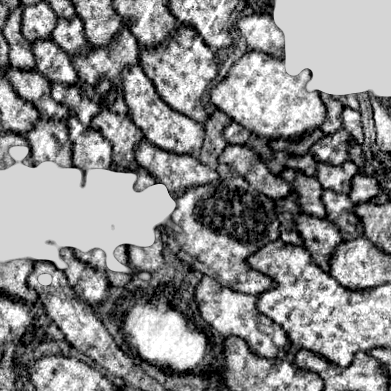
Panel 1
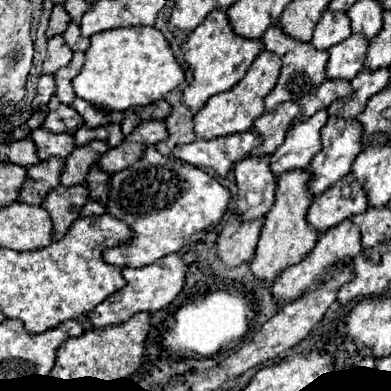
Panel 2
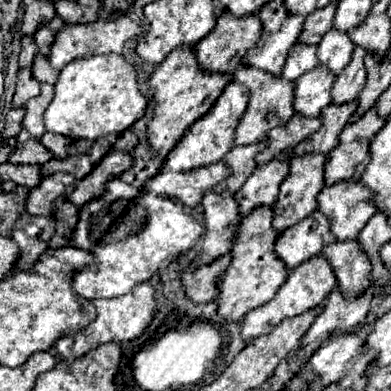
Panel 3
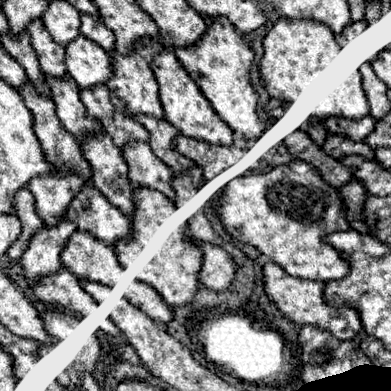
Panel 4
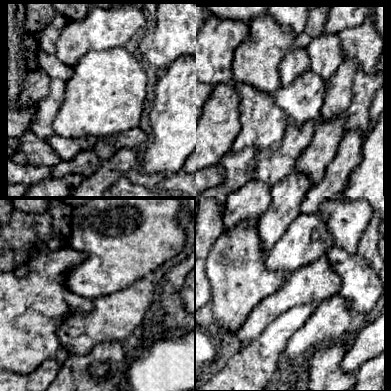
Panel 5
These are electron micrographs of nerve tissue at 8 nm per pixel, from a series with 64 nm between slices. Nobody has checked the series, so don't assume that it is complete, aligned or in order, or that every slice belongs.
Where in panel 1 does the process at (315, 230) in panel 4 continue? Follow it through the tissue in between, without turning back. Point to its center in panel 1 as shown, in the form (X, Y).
(216, 227)

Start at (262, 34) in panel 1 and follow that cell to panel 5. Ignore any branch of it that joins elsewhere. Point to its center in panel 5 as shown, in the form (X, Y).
(102, 29)

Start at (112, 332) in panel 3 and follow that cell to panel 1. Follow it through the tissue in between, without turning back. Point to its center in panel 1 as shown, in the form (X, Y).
(230, 313)

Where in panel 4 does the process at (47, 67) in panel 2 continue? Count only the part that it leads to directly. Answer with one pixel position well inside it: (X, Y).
(384, 67)

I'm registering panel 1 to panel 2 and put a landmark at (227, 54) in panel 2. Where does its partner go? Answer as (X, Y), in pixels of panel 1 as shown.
(175, 73)

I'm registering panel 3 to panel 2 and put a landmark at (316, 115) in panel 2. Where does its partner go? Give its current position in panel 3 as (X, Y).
(287, 143)

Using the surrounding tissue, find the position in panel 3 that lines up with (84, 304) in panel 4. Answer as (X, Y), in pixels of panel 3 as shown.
(312, 336)

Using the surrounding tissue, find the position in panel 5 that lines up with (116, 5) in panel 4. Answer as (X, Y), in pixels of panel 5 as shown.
(274, 36)

